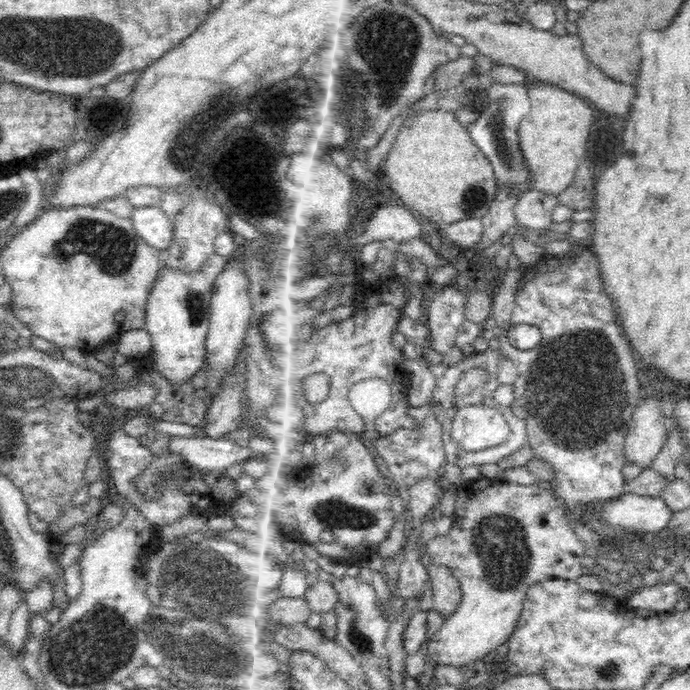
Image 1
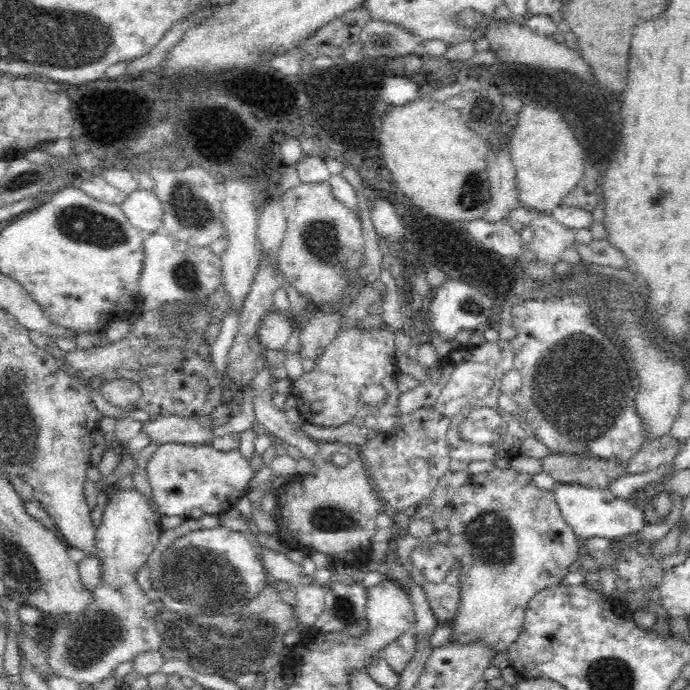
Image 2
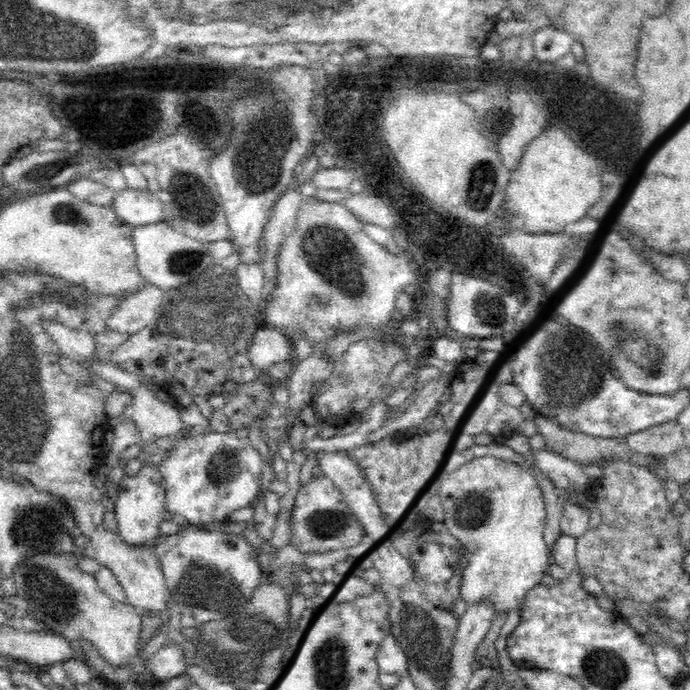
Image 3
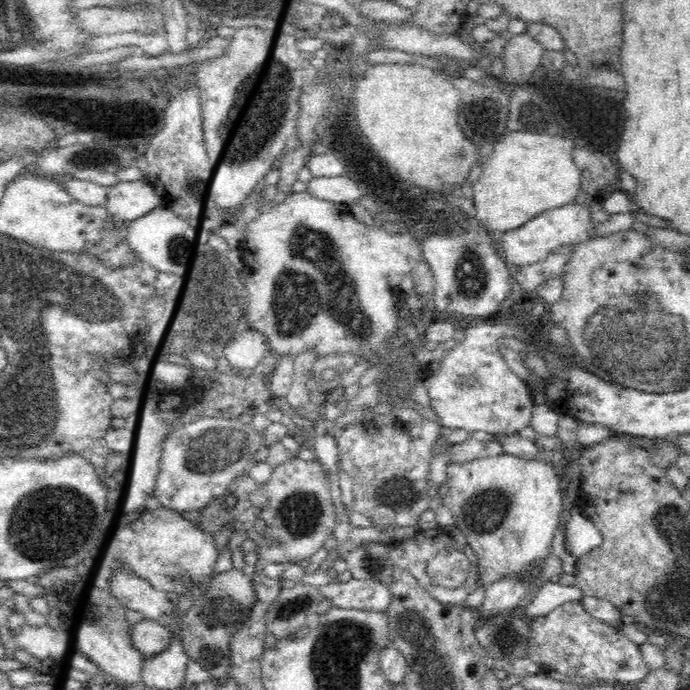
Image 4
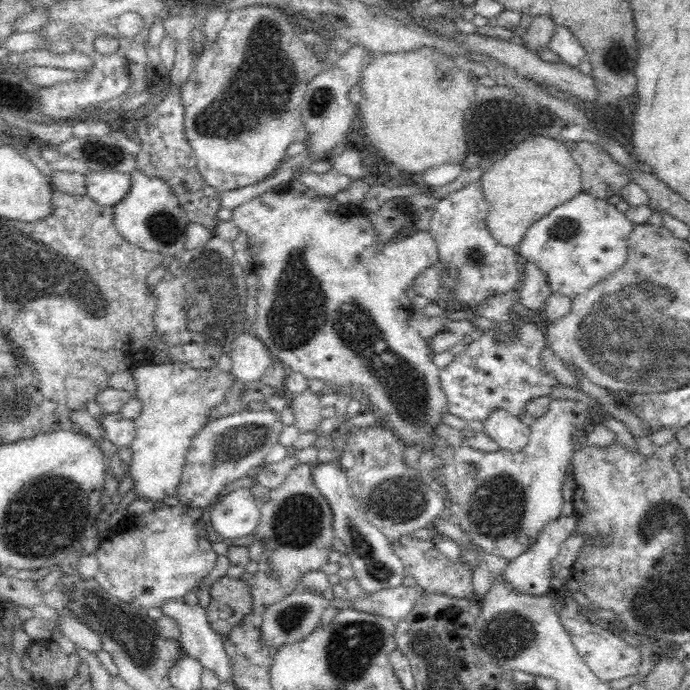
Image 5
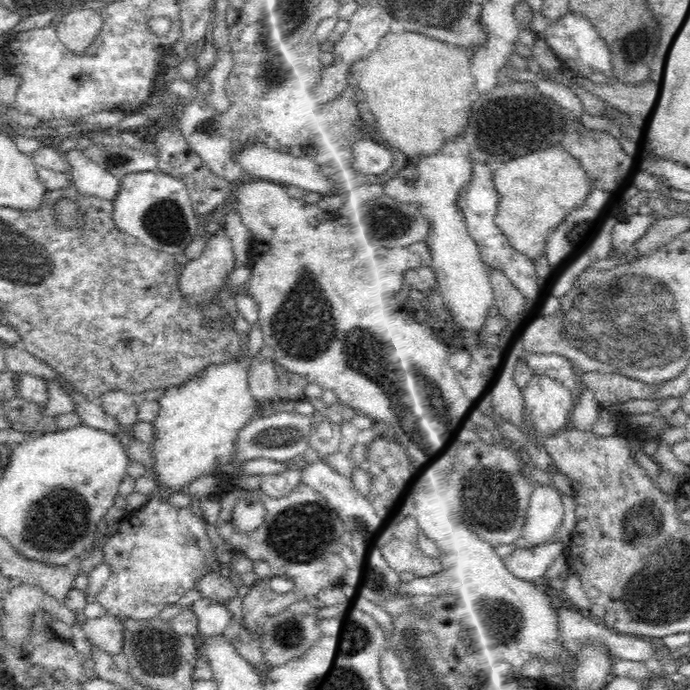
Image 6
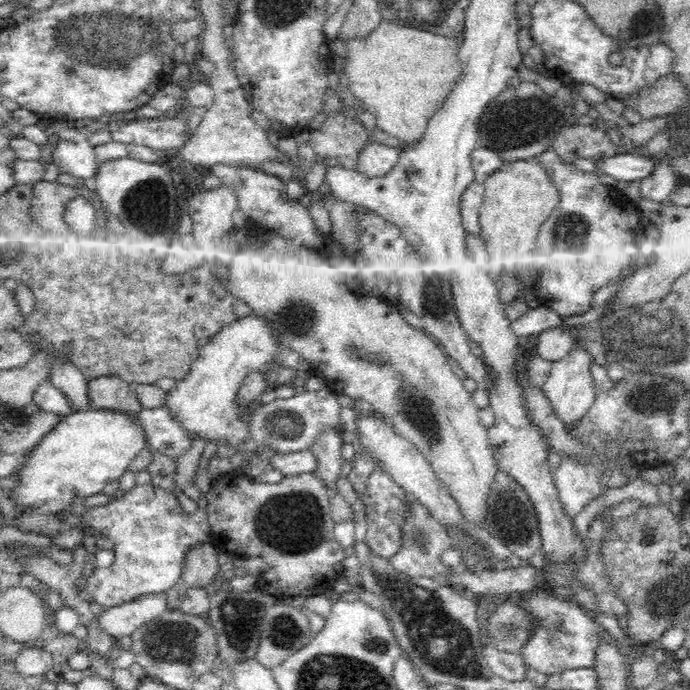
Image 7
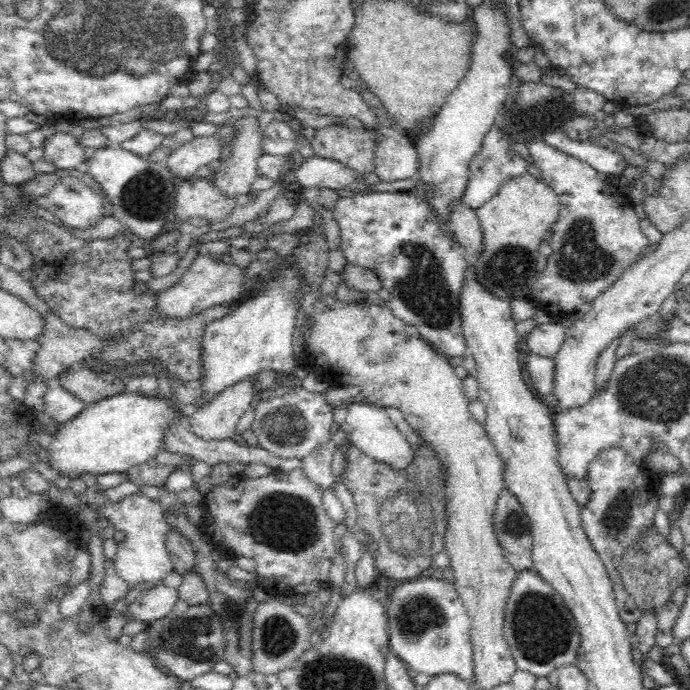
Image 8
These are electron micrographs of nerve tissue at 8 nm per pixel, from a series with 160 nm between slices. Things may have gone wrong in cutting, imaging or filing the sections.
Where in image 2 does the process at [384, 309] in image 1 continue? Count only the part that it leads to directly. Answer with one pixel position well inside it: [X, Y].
[330, 396]

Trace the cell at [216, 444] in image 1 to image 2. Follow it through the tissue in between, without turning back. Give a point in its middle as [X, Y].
[171, 429]

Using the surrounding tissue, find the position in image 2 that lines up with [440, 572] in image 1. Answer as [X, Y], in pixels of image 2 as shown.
[439, 578]

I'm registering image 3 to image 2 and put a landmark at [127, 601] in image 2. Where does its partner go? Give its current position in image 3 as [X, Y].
[137, 608]

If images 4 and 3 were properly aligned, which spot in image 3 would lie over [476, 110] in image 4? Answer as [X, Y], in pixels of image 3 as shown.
[494, 121]

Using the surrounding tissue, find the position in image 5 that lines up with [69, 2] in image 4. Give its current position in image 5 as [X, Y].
[61, 0]

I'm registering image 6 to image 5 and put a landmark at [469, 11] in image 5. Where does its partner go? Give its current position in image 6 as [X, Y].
[470, 8]

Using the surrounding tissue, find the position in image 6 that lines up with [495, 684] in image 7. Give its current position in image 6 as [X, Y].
[482, 682]

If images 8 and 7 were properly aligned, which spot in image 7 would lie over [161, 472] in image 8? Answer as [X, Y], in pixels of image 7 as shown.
[165, 472]

